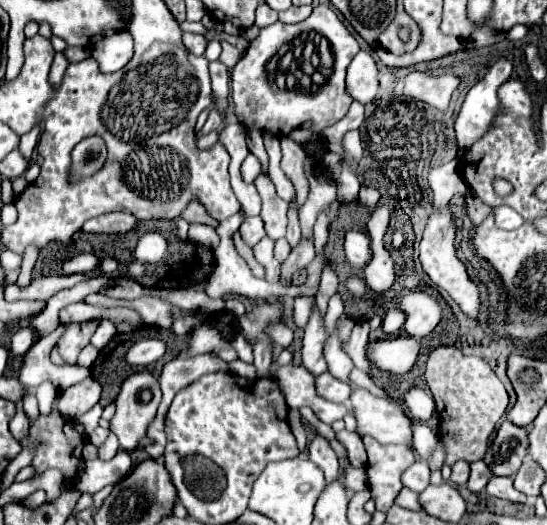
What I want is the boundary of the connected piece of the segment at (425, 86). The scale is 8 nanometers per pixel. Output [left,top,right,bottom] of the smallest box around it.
[403,72,459,112]

